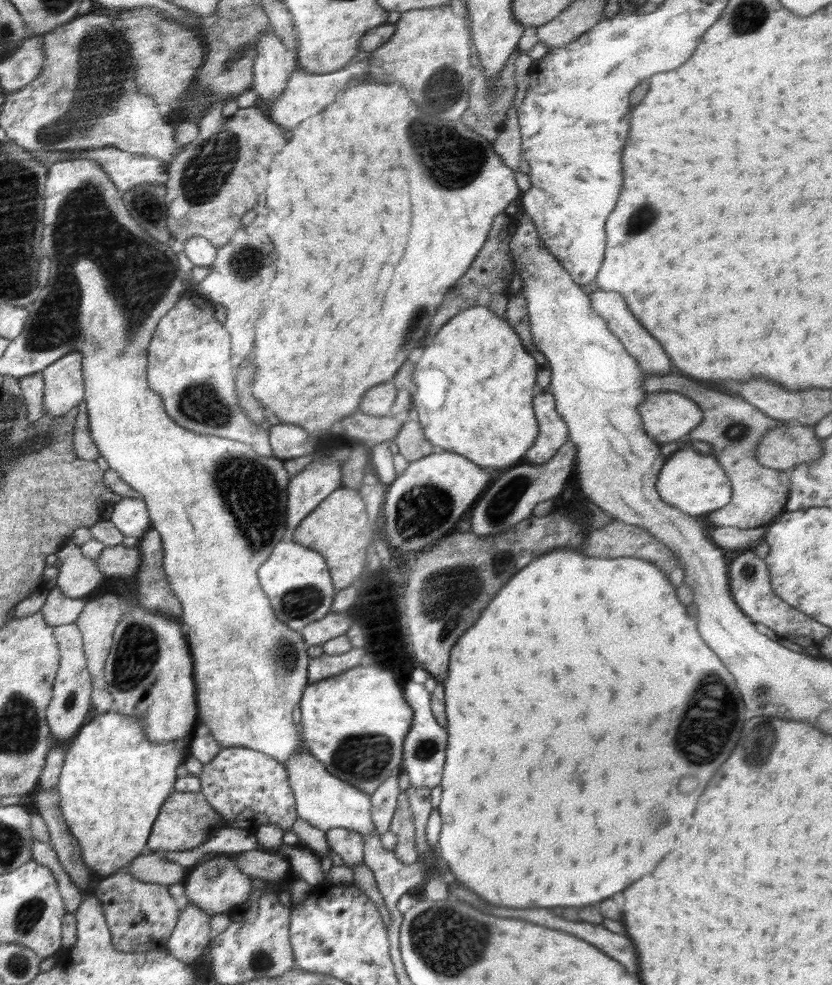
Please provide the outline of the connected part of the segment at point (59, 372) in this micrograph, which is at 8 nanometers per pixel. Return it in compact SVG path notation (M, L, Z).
M79 352L68 353L42 371L46 391L43 393L45 412L63 416L77 408L86 397L86 382L82 378L83 366Z

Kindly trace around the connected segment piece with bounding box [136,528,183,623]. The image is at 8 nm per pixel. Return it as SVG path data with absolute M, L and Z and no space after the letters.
M152 528L140 538L137 549L142 555L143 568L136 574L138 602L166 618L181 623L183 608L173 593L163 567L163 542L159 532Z

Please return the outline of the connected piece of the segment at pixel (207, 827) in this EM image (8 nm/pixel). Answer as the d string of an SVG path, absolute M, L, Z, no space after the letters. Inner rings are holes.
M200 791L172 792L164 801L156 822L152 825L145 852L192 850L210 840L225 826L225 820L221 814L207 803L205 796Z

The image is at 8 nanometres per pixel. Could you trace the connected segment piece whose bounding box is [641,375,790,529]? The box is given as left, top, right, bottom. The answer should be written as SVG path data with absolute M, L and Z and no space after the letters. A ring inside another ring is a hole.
M679 375L650 376L641 386L647 394L666 391L683 394L691 398L704 412L704 419L698 427L689 432L693 441L711 444L713 455L724 469L731 483L732 497L723 508L707 514L705 519L717 527L727 526L737 529L753 529L768 525L774 518L785 512L788 501L790 475L787 471L762 466L756 458L760 439L773 428L780 428L789 422L766 416L761 410L742 400L711 388L710 385L678 378ZM694 382L694 384L692 384Z

